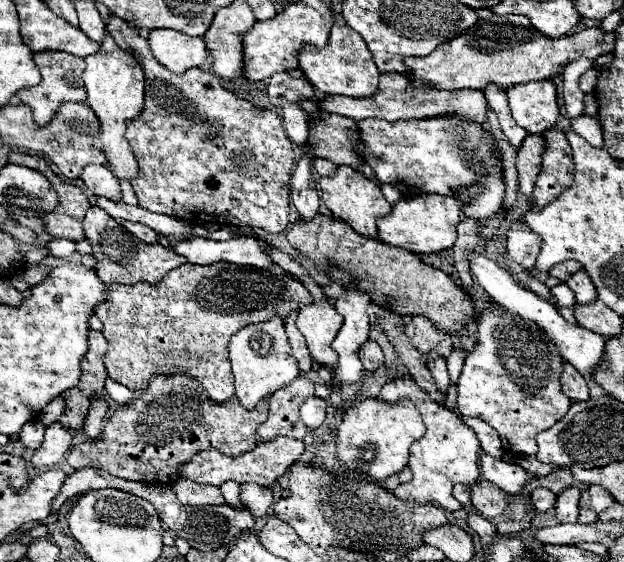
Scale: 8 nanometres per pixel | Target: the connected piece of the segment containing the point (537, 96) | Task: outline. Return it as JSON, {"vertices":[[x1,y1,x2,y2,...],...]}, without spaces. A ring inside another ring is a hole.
{"vertices":[[552,80,510,86,506,88,506,96,512,118,528,134,542,134,546,128,552,128,560,116]]}

